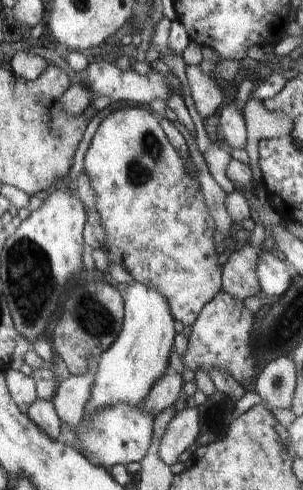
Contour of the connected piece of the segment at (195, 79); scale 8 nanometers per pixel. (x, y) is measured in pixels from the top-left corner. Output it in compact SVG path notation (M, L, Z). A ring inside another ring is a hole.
M186 65L185 71L195 108L204 120L205 117L215 114L219 106L224 103L225 92L217 84L213 74L205 74L199 65Z

